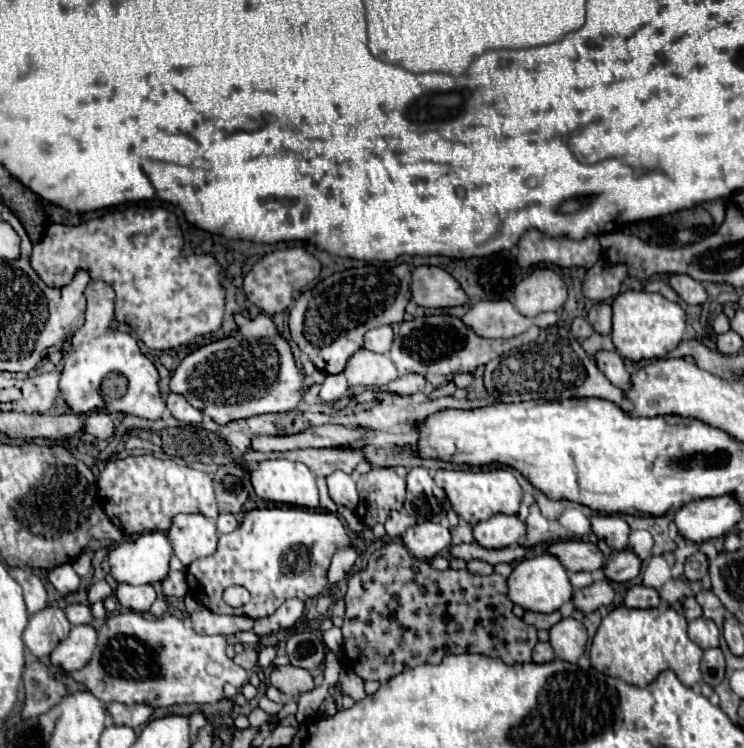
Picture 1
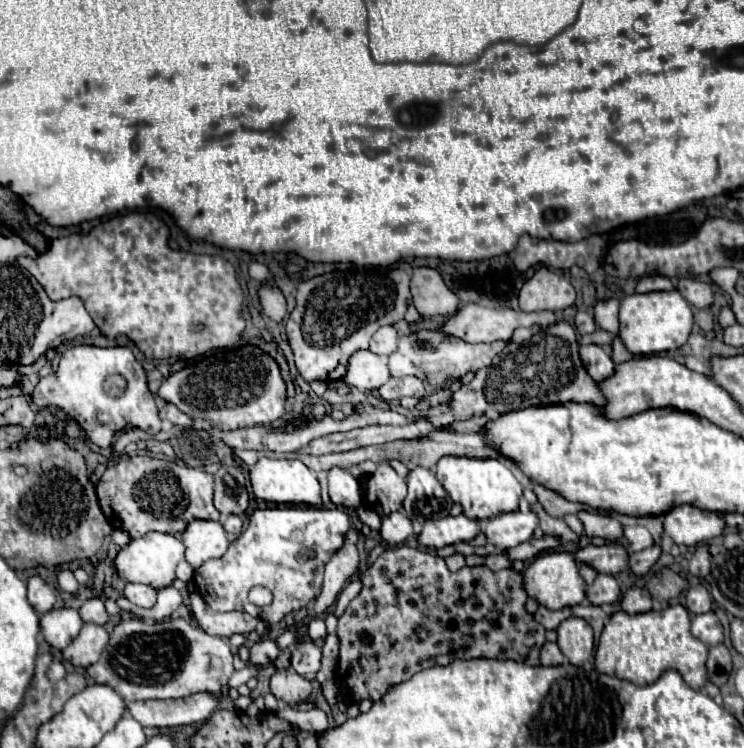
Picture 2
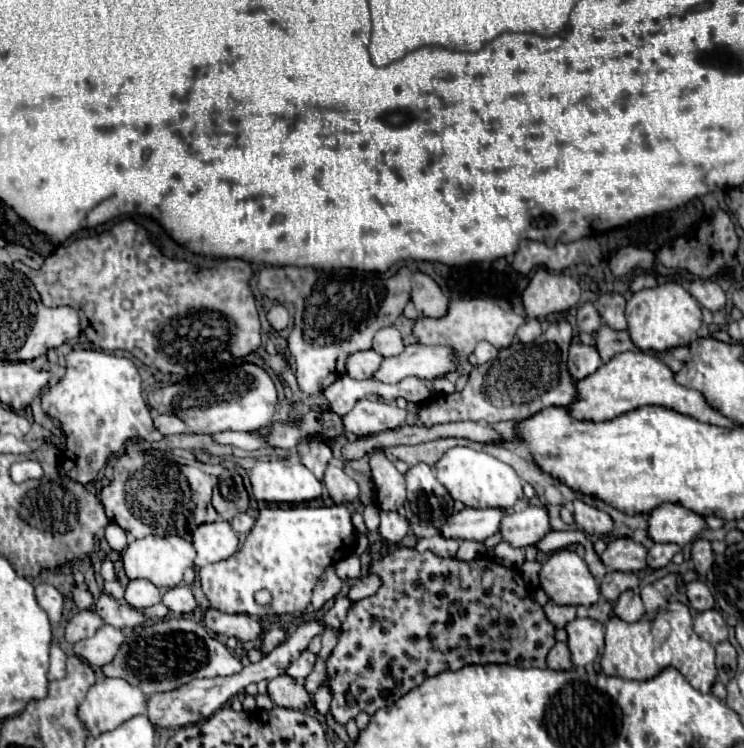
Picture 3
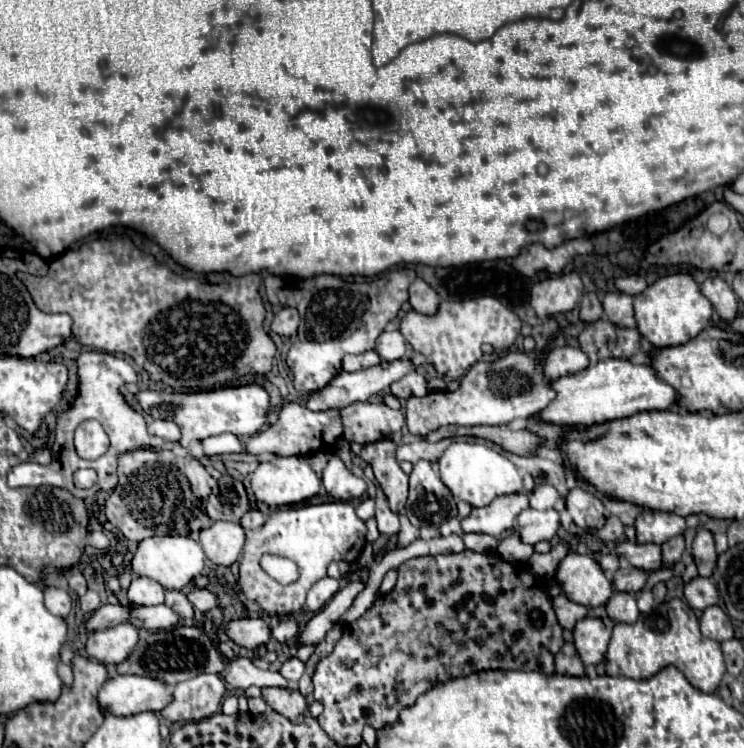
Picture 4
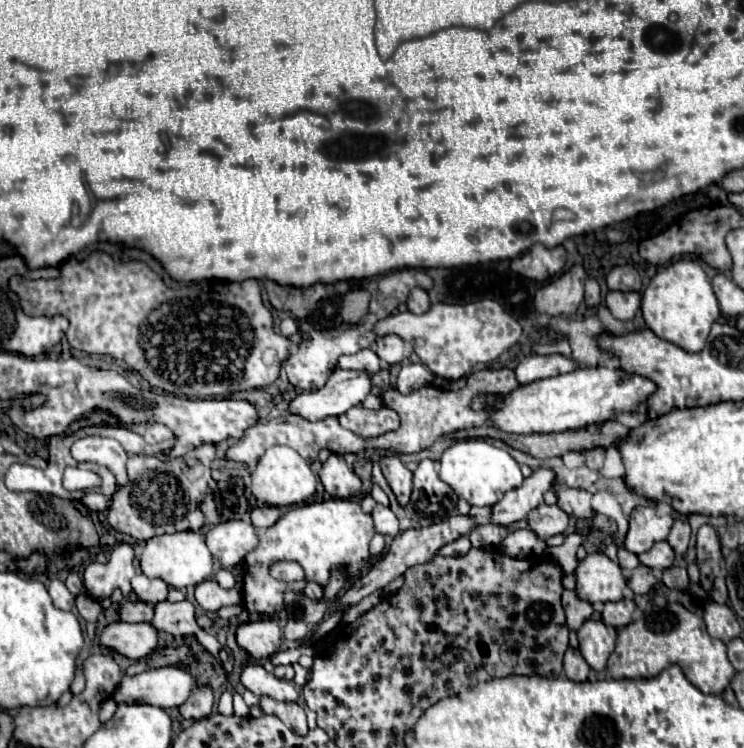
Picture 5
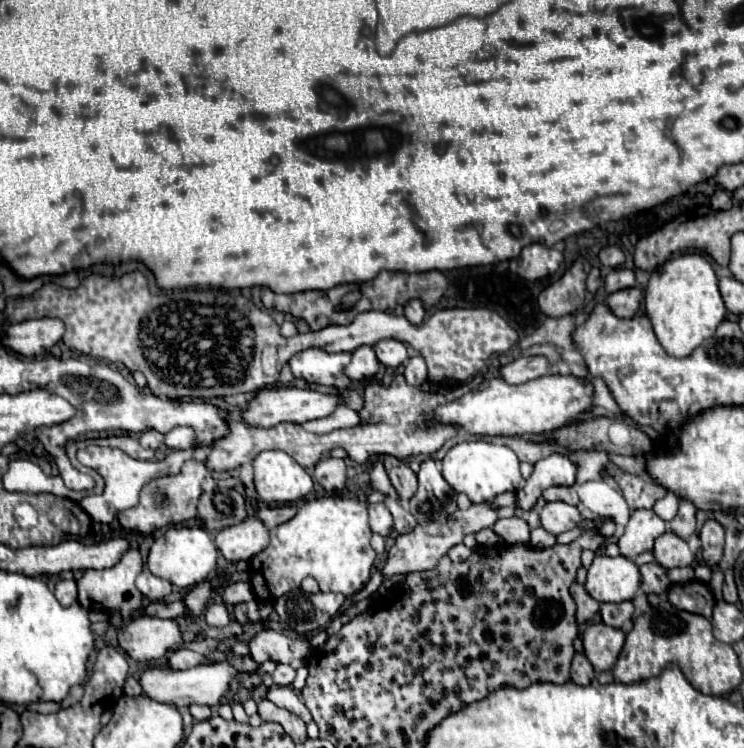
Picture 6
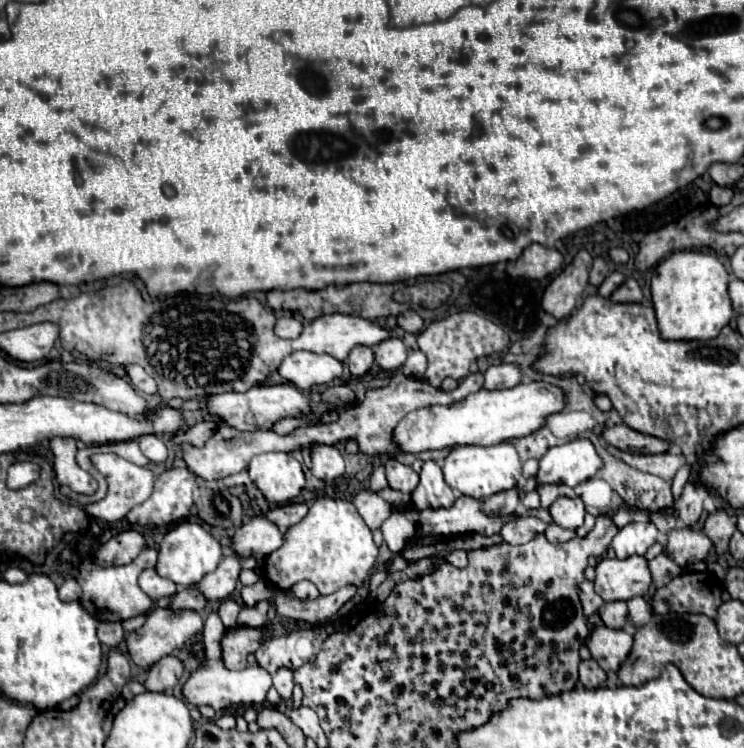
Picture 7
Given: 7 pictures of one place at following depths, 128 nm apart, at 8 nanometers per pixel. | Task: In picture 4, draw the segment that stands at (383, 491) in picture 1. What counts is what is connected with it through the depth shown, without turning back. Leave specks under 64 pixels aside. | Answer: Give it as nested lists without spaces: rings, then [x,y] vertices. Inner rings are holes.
[[[392,440],[366,444],[362,450],[362,458],[374,468],[374,476],[384,490],[388,504],[406,504],[408,476],[402,472],[396,460],[396,444]]]

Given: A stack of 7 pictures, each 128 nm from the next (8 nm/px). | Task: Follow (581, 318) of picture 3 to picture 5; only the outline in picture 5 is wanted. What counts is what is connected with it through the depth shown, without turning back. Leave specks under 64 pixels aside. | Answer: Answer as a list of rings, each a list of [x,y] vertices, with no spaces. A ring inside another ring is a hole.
[[[588,278],[586,280],[586,290],[584,290],[584,300],[588,306],[596,306],[600,302],[600,286],[596,282],[596,278]]]

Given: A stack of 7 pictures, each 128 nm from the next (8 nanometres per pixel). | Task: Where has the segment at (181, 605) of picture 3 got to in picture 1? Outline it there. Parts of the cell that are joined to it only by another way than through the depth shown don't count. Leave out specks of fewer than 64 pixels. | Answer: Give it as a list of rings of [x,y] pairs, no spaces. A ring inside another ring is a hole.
[[[158,594],[158,598],[154,600],[154,604],[152,604],[152,608],[150,608],[150,614],[152,614],[154,618],[162,618],[162,616],[166,614],[168,606],[170,606],[170,600],[168,600],[164,594]]]

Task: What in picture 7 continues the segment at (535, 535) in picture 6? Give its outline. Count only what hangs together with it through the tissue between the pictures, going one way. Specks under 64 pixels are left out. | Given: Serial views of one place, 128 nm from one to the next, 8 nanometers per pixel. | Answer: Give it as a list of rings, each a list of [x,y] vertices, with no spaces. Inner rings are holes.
[[[550,524],[548,532],[544,532],[544,534],[552,542],[568,542],[568,540],[576,538],[576,530],[568,530],[568,528],[562,528],[558,524]]]

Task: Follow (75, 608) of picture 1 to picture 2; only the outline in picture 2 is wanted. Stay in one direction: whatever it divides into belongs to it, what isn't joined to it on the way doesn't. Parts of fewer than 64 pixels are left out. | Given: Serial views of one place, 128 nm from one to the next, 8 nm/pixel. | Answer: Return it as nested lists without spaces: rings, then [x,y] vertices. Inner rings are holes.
[[[102,598],[86,600],[84,606],[80,608],[80,616],[84,616],[86,622],[94,622],[94,624],[108,624],[112,620],[108,610],[104,608],[104,600]]]

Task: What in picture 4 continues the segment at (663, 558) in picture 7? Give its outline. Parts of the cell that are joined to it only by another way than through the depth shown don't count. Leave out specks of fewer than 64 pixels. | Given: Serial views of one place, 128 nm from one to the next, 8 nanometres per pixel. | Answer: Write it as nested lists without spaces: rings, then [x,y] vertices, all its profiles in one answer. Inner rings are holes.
[[[626,560],[620,562],[620,570],[614,576],[614,588],[620,592],[630,592],[636,594],[644,588],[648,574],[640,568],[634,568],[632,564],[628,564]]]

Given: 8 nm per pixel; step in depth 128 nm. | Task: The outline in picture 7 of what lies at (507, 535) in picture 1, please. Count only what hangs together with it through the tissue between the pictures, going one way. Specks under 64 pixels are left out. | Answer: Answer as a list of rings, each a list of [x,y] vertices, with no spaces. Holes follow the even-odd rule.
[[[580,496],[576,498],[558,498],[552,506],[550,506],[550,514],[554,518],[554,522],[562,528],[580,528],[584,524],[584,502]]]

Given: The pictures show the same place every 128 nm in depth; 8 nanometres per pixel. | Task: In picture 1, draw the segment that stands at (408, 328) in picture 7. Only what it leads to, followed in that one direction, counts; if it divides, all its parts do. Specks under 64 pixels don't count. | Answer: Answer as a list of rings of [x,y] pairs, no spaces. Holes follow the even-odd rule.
[[[418,266],[412,270],[412,300],[422,308],[454,308],[466,304],[460,284],[438,266]]]

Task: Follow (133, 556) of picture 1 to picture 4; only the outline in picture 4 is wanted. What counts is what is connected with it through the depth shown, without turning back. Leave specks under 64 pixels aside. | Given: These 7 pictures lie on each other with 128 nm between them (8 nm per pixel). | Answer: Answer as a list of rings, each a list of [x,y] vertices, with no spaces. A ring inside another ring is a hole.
[[[152,536],[138,544],[138,550],[132,558],[132,572],[160,582],[166,590],[182,590],[200,576],[206,564],[202,546],[190,536]]]

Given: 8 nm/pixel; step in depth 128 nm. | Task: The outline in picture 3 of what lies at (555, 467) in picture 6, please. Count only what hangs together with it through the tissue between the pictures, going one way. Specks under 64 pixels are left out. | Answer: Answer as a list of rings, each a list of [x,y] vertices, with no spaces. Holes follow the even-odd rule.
[[[464,508],[462,512],[448,518],[448,522],[442,526],[442,534],[448,538],[484,542],[486,538],[500,532],[504,514],[504,508]]]

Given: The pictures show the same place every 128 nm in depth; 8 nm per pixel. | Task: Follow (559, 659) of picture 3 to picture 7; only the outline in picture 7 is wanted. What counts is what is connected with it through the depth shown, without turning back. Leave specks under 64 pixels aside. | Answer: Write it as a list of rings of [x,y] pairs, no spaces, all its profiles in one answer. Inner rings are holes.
[[[584,660],[580,662],[580,682],[588,688],[600,688],[606,682],[606,672],[596,660]]]

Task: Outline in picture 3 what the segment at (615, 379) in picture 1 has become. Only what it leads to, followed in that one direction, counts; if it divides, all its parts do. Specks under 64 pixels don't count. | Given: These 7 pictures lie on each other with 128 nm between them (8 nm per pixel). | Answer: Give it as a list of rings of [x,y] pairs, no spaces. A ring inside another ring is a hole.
[[[572,344],[568,350],[568,372],[572,380],[582,380],[602,364],[594,346]]]

